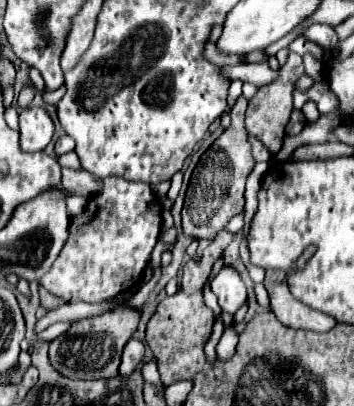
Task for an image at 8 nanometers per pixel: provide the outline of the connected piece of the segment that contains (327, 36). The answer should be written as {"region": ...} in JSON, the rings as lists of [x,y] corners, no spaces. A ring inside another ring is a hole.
{"region":[[[310,25],[308,31],[306,31],[306,37],[312,39],[314,43],[322,45],[324,49],[332,49],[336,43],[338,43],[338,37],[336,37],[336,31],[334,27],[330,25]]]}

